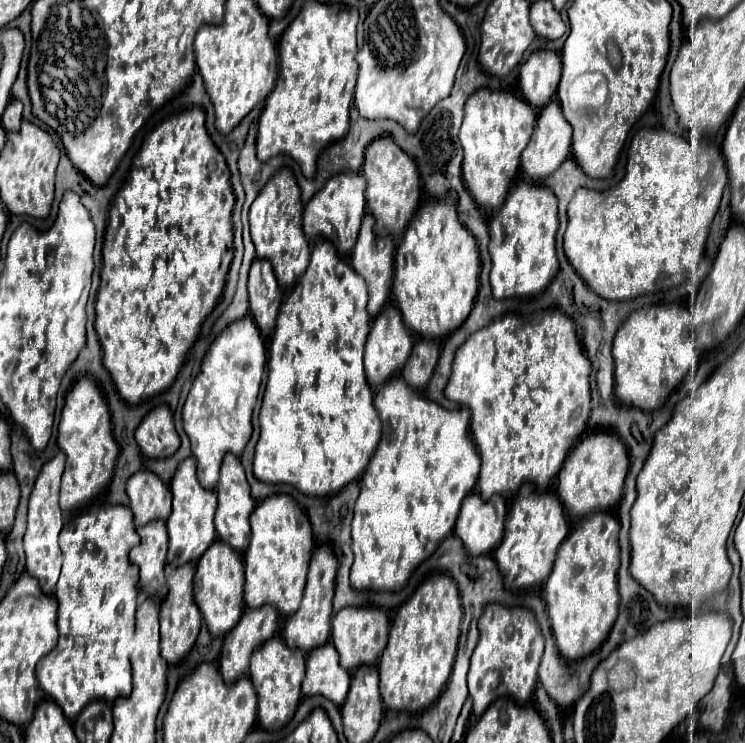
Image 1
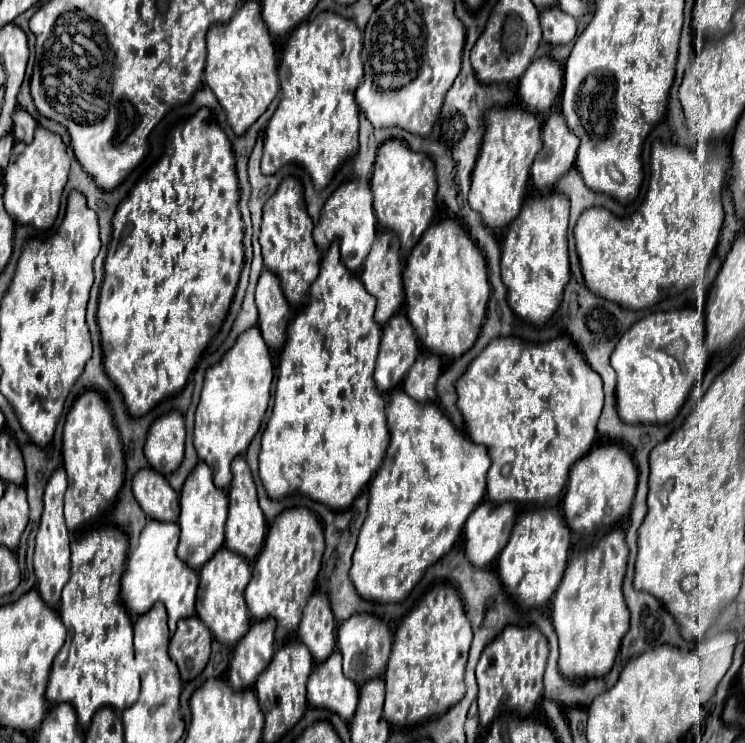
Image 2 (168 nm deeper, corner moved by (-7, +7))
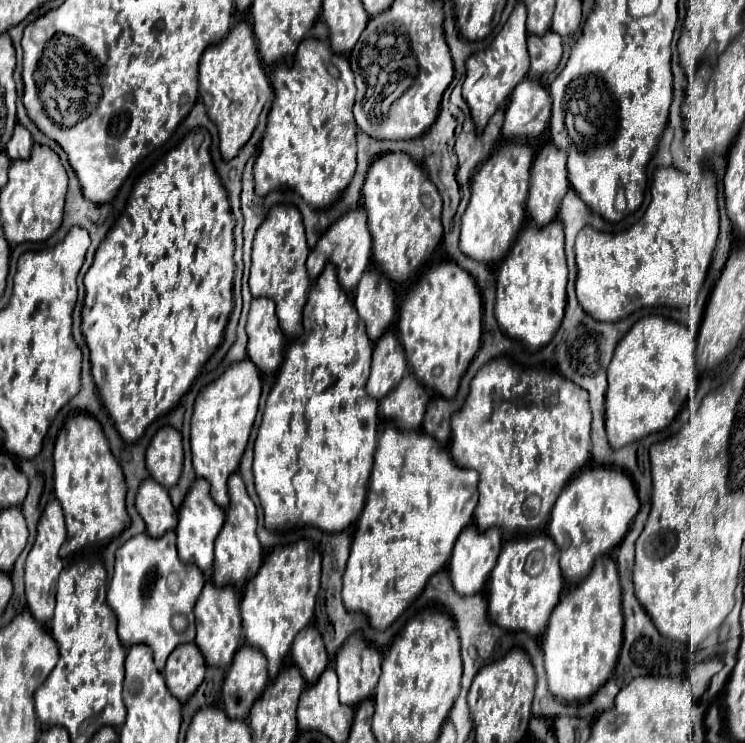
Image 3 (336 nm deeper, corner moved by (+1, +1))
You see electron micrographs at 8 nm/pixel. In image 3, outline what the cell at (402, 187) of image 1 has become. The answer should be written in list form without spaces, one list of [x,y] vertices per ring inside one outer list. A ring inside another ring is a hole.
[[[384,153],[376,157],[372,167],[368,169],[366,183],[362,187],[362,205],[368,213],[368,229],[372,235],[372,261],[382,269],[382,273],[388,275],[392,281],[408,281],[412,279],[422,265],[430,259],[436,245],[442,237],[442,199],[436,195],[436,187],[428,179],[428,173],[422,165],[418,165],[410,155],[406,153]]]

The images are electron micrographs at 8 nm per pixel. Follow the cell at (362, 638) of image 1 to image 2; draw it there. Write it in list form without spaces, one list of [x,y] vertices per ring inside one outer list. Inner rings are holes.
[[[356,613],[344,625],[338,627],[338,651],[344,657],[344,675],[350,677],[356,685],[364,685],[366,681],[374,677],[382,677],[388,657],[390,657],[390,647],[392,647],[392,635],[388,625],[372,615],[372,613]]]

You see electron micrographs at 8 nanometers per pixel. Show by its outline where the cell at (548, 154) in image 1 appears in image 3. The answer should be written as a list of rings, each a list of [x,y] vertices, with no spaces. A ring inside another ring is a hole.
[[[544,143],[540,153],[534,159],[532,175],[530,175],[530,191],[528,191],[528,213],[536,225],[550,223],[556,219],[560,199],[570,189],[566,177],[566,161],[568,155],[552,143]]]

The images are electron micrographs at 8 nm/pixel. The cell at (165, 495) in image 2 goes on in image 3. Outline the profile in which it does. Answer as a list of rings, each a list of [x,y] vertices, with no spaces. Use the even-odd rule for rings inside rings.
[[[144,479],[136,493],[136,511],[146,523],[146,531],[150,537],[160,537],[166,531],[176,529],[178,511],[174,509],[170,495],[164,487],[160,487],[154,479]]]

